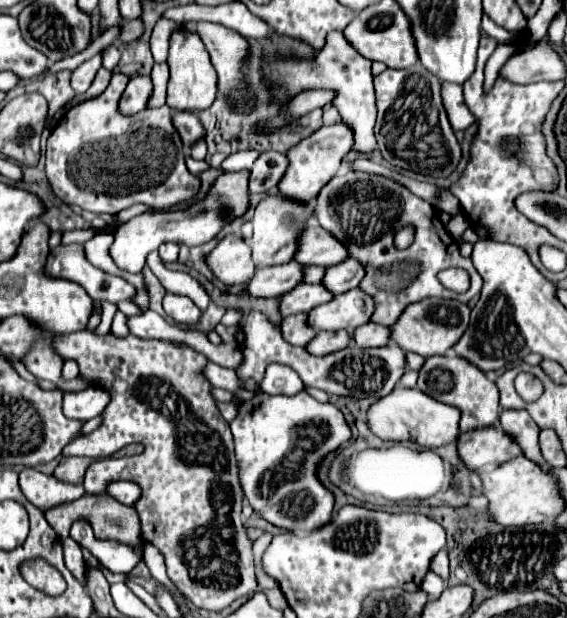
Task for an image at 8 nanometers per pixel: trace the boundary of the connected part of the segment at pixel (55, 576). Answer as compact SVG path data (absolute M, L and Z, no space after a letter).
M43 559L26 561L20 570L22 570L22 576L34 588L38 588L46 594L62 594L66 590L66 582L64 582L62 574Z

